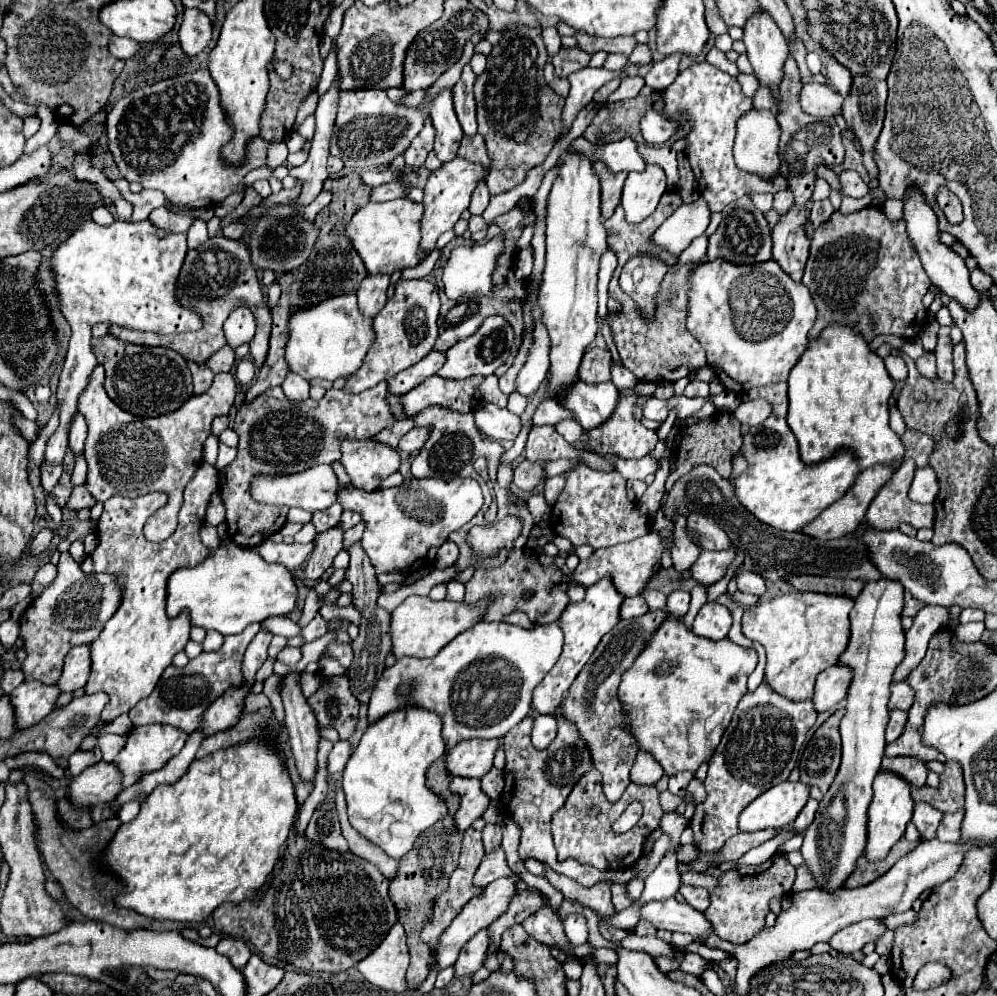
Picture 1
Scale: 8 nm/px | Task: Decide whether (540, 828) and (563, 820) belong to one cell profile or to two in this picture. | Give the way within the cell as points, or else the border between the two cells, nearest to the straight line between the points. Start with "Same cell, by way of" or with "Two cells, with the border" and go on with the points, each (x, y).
Two cells, with the border (565, 862), (557, 860), (558, 852), (553, 844), (551, 820), (554, 813), (557, 813), (566, 804), (572, 789), (578, 784)

